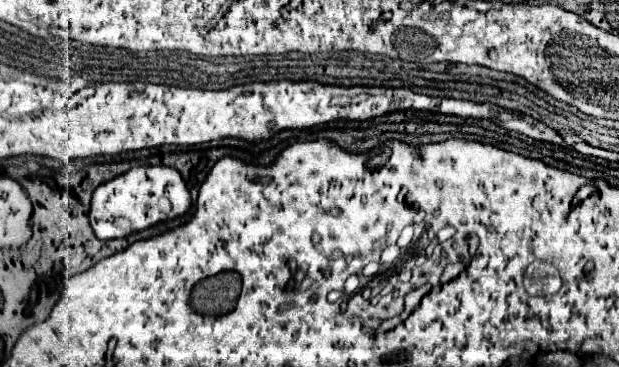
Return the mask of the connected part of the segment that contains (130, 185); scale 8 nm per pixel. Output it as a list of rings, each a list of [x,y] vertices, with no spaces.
[[[139,166],[103,182],[91,200],[91,226],[101,240],[125,238],[133,232],[147,230],[155,224],[183,218],[191,210],[191,194],[179,170],[169,166]]]

